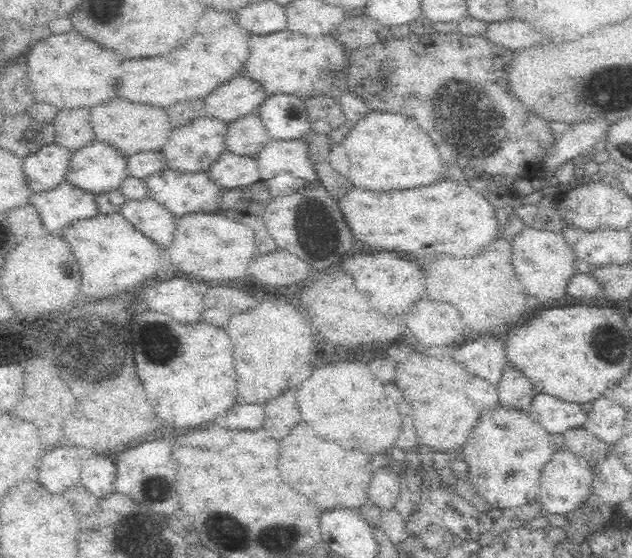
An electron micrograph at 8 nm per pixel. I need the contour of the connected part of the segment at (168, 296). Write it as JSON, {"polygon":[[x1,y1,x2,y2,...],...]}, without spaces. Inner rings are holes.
{"polygon":[[186,278,156,282,144,290,144,302,150,310,164,312,178,322,196,322,202,316,202,300,208,286]]}

